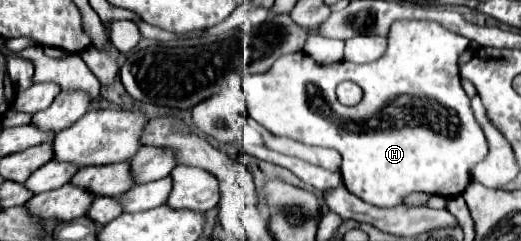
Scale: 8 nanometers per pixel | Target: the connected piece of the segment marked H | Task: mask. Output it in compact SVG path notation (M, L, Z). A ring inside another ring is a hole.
M407 20L407 22L395 22L391 26L391 32L389 32L389 46L387 46L387 52L375 60L375 62L369 62L369 64L351 64L351 62L337 62L333 66L317 66L305 52L295 52L295 54L287 54L287 56L281 56L267 72L263 74L251 74L251 72L241 72L241 78L243 78L243 92L245 92L245 98L247 98L247 108L249 108L249 116L253 120L257 120L261 126L265 126L271 134L275 136L287 136L287 138L293 138L297 142L303 142L303 144L311 144L311 146L325 146L325 148L333 148L341 154L343 158L343 164L341 164L341 176L343 176L343 182L347 186L349 192L353 192L357 198L361 198L363 202L367 204L373 204L373 206L397 206L401 204L403 196L411 194L411 192L427 192L427 194L437 194L437 196L457 196L457 194L463 194L463 190L469 186L471 182L471 174L469 174L469 168L483 160L483 156L487 154L487 140L483 136L483 130L479 128L477 120L473 118L473 112L471 112L471 104L469 104L469 98L465 94L465 90L461 88L461 82L459 82L459 56L463 50L469 48L469 40L459 36L459 34L453 34L453 32L447 32L443 26L439 24L433 24L433 22L417 22L417 20ZM343 80L351 80L355 84L359 84L363 88L363 100L357 104L357 106L343 106L339 104L337 96L335 96L335 88L339 82Z

